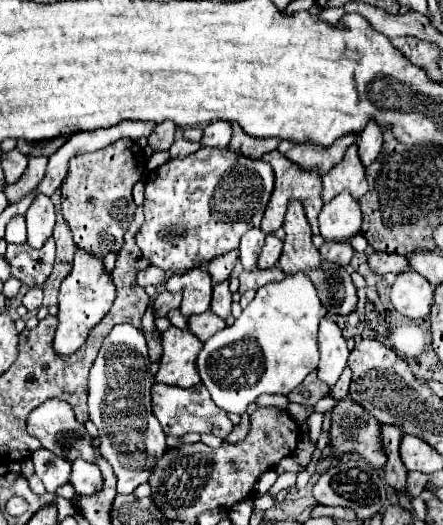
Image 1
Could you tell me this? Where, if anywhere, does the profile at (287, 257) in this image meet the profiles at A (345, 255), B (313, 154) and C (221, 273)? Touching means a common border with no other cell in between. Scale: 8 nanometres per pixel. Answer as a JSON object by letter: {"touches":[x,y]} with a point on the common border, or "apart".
{"A":{"touches":[330,260]},"B":"apart","C":"apart"}

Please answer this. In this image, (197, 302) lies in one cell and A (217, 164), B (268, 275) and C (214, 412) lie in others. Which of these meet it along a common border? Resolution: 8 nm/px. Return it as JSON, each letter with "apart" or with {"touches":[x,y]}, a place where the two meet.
{"A":{"touches":[186,270]},"B":"apart","C":"apart"}

